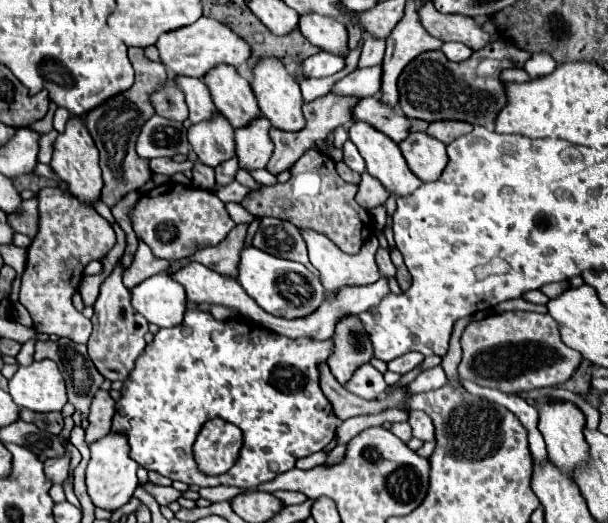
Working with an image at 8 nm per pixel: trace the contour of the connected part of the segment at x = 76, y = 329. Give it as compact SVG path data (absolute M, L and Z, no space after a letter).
M44 188L38 198L38 234L28 246L26 270L22 274L20 304L26 306L38 332L56 334L74 342L86 344L92 334L92 322L72 306L72 294L82 282L88 262L102 260L116 244L112 224L102 218L92 206L86 206L72 194L58 188Z

